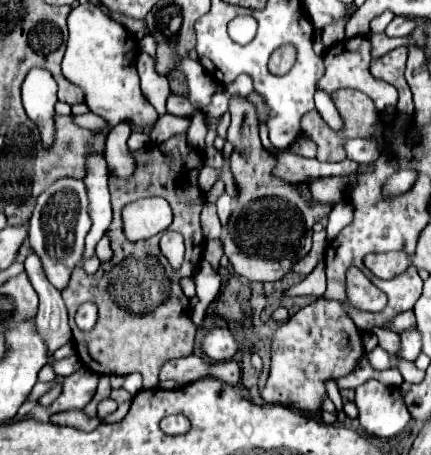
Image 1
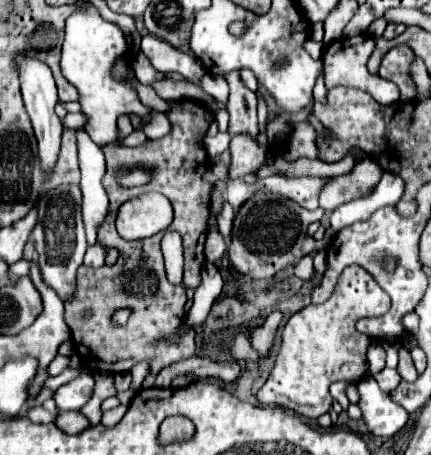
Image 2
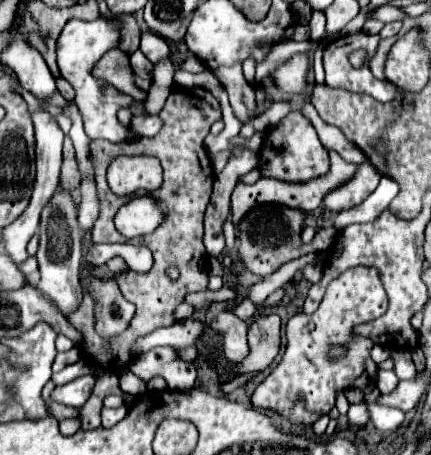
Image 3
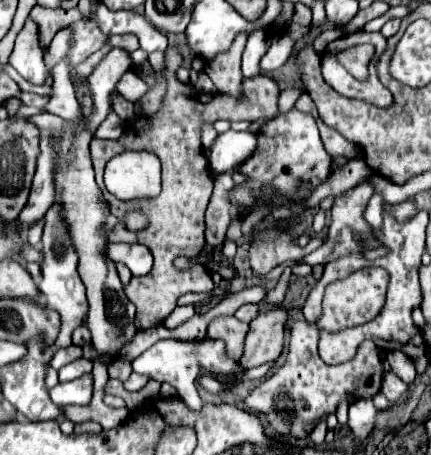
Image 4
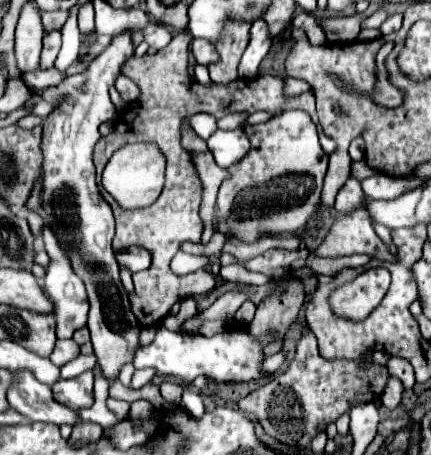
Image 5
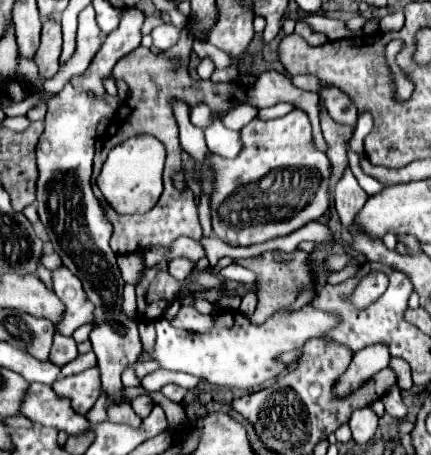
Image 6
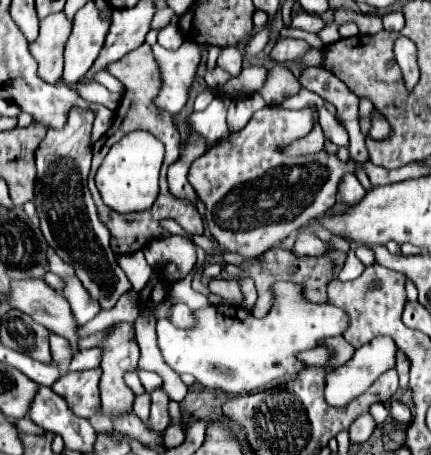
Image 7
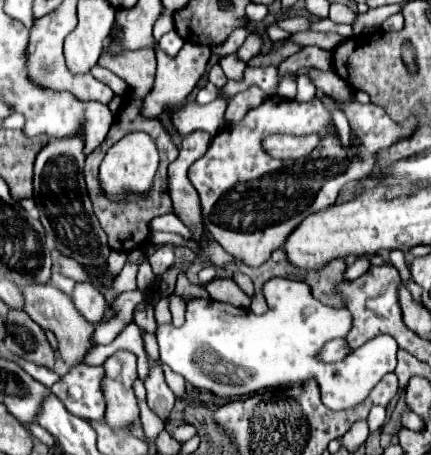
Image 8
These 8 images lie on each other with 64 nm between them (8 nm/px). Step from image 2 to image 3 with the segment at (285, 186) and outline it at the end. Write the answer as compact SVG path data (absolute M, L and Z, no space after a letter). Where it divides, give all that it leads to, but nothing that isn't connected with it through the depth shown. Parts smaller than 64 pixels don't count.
M336 152L330 154L330 170L328 174L324 176L318 176L314 180L308 180L308 182L282 182L282 180L276 180L276 178L260 178L256 184L244 184L244 182L238 182L234 192L232 192L232 202L230 202L230 208L232 208L232 220L234 224L238 224L244 214L248 212L248 208L256 206L256 204L262 204L262 202L270 202L270 204L286 204L288 208L300 208L304 212L314 212L320 208L322 204L322 198L330 192L330 188L334 190L336 184L344 184L348 182L348 178L352 178L356 172L356 166L344 162Z

